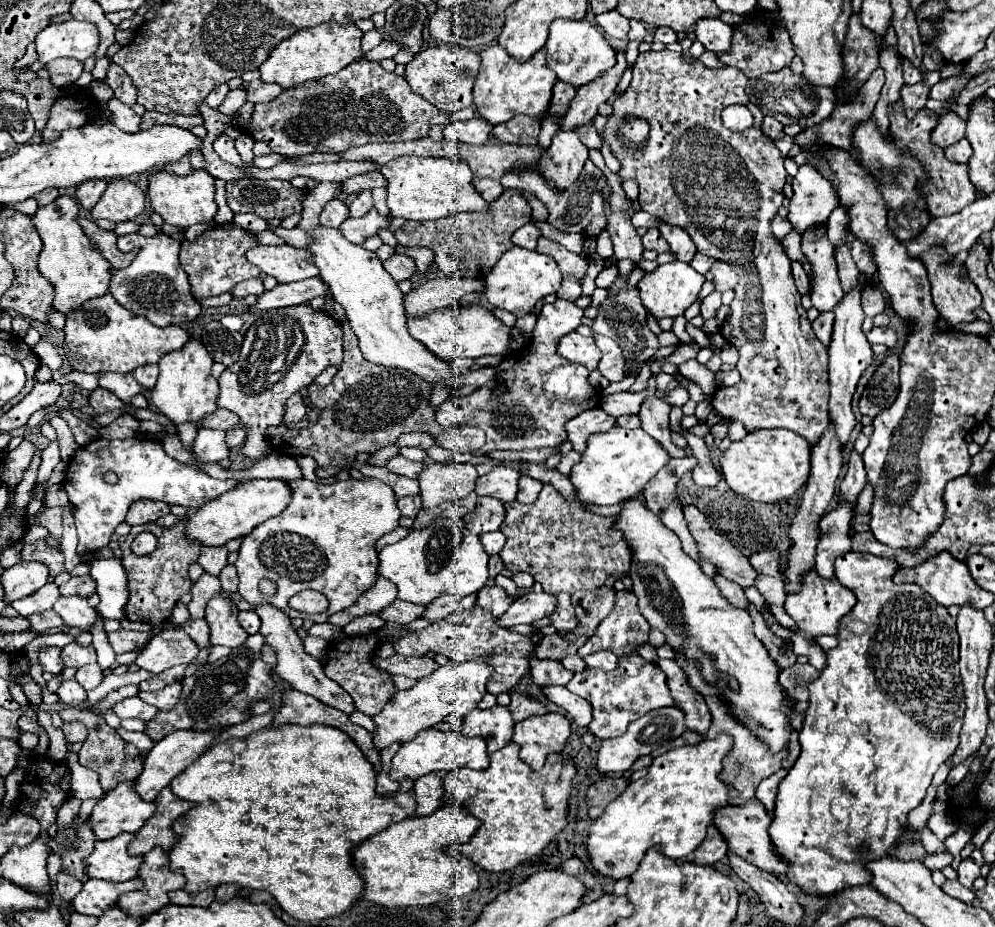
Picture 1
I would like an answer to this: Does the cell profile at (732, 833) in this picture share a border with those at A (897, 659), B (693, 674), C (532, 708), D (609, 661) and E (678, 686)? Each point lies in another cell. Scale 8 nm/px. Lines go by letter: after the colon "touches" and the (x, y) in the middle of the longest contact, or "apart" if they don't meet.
A: touches (774, 846)
B: touches (743, 803)
C: apart
D: apart
E: apart

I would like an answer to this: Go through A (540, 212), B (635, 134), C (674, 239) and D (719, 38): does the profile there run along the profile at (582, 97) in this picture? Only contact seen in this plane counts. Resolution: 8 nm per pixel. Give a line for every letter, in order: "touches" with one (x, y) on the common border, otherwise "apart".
A: apart
B: apart
C: apart
D: apart

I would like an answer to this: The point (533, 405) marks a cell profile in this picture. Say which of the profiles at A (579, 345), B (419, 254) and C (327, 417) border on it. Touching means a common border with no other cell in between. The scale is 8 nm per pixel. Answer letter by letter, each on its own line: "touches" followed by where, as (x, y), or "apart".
A: touches (565, 357)
B: apart
C: touches (462, 424)

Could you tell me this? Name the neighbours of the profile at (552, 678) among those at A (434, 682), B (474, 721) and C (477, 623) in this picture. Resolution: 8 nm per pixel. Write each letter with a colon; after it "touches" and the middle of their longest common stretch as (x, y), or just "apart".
A: apart
B: apart
C: touches (529, 661)

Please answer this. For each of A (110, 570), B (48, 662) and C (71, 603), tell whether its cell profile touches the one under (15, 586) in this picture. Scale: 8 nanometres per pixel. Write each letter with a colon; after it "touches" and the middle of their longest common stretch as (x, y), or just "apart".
A: apart
B: apart
C: apart

